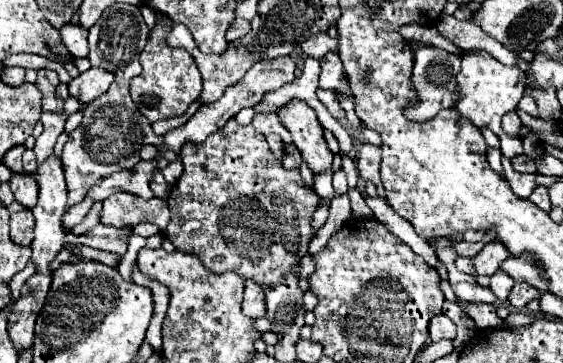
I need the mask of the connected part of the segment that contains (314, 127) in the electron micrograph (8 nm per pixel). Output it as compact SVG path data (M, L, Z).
M298 100L288 102L284 108L278 110L280 122L290 130L294 146L300 150L304 162L314 174L332 172L332 158L326 140L324 140L324 128L320 126L316 112Z

